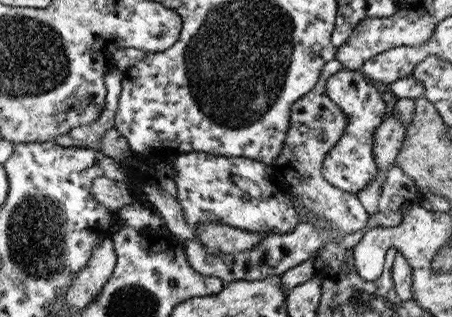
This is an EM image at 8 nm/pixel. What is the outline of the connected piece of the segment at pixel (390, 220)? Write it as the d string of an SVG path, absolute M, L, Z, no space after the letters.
M394 164L384 173L378 202L379 211L369 215L367 226L358 232L360 236L364 236L364 232L372 228L398 228L402 224L403 212L409 206L421 205L422 194L412 179Z

